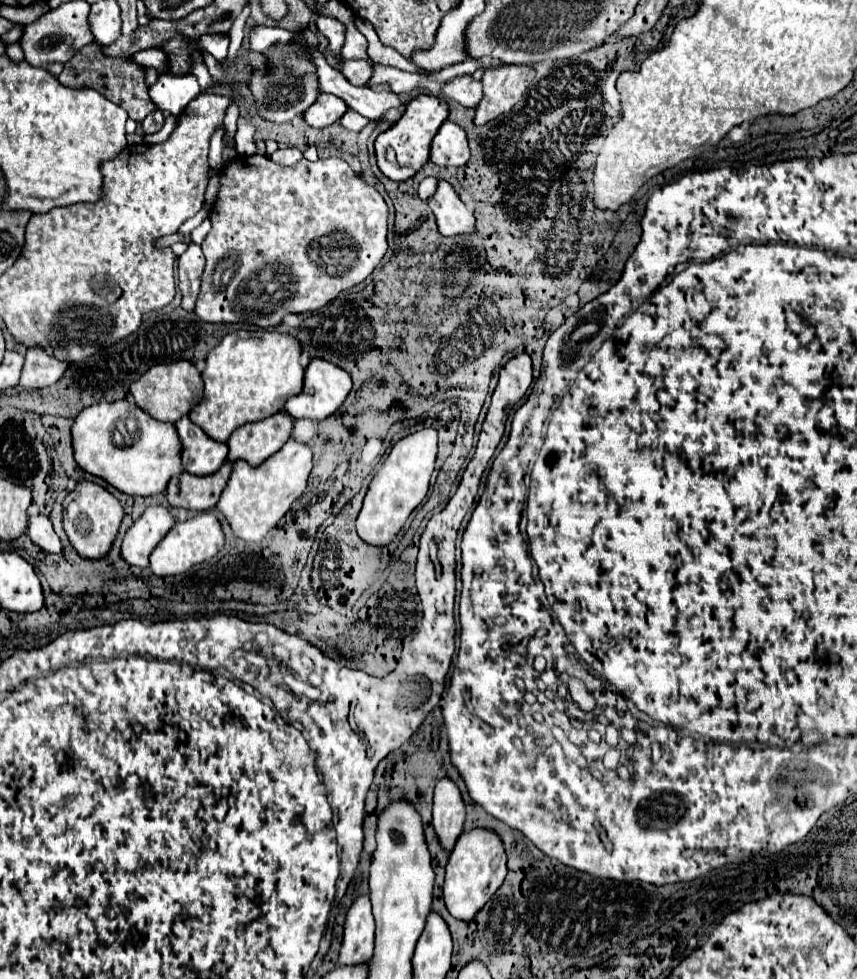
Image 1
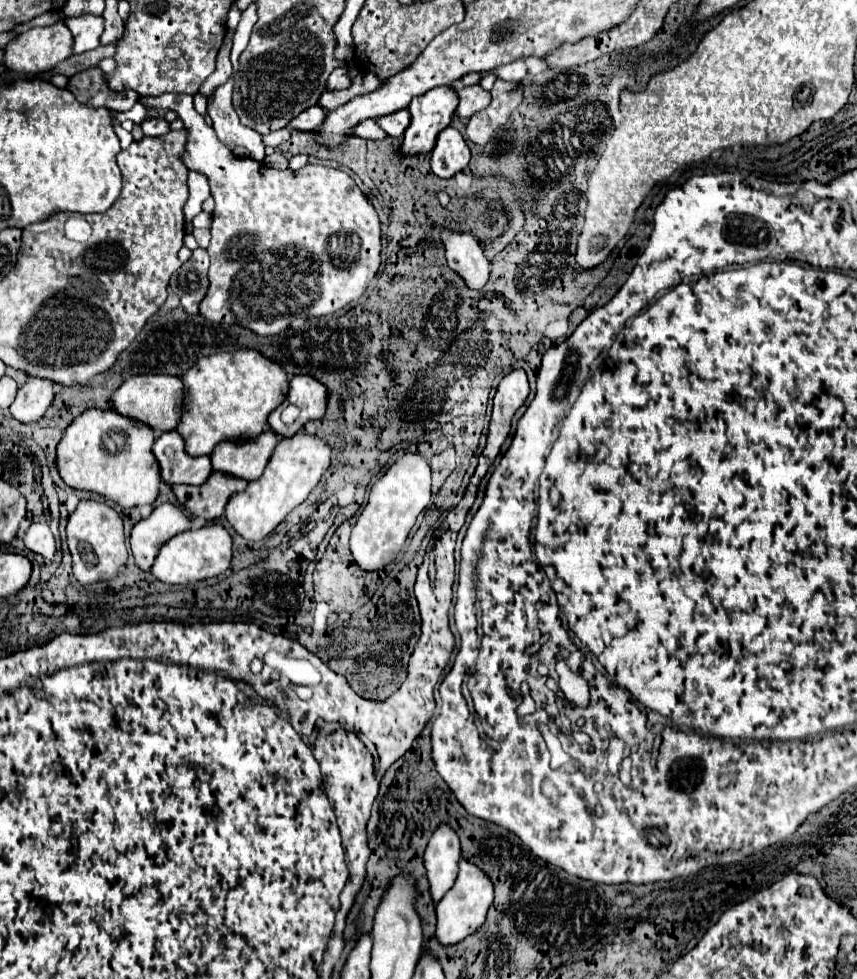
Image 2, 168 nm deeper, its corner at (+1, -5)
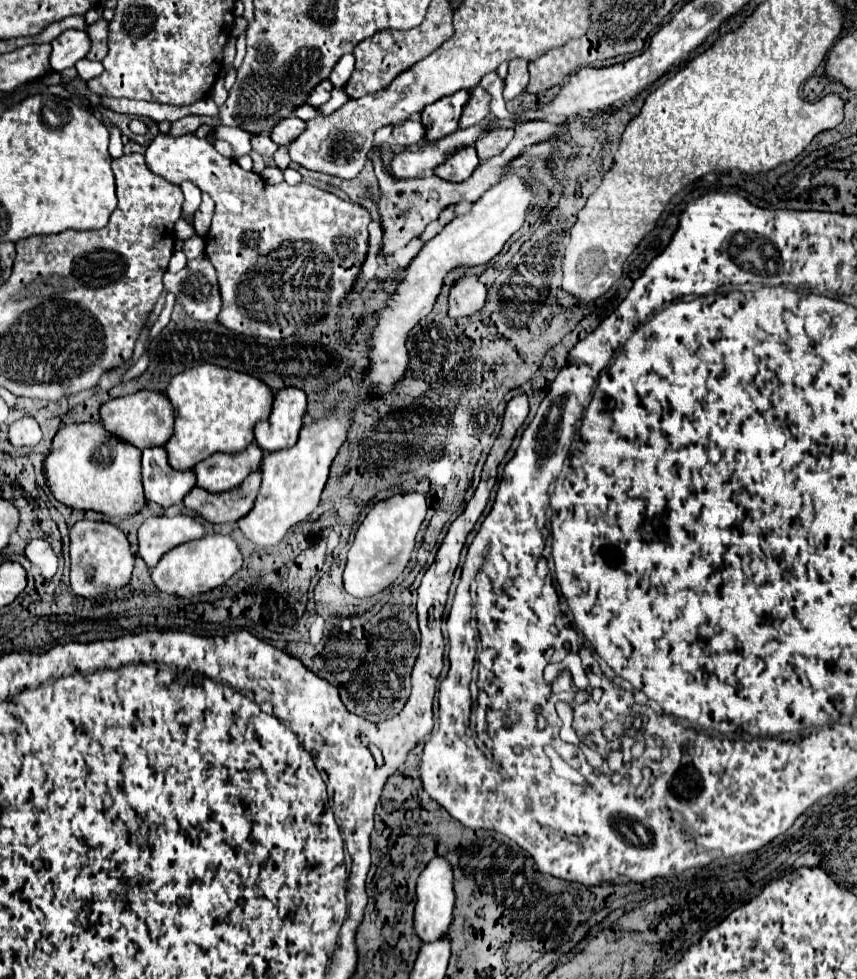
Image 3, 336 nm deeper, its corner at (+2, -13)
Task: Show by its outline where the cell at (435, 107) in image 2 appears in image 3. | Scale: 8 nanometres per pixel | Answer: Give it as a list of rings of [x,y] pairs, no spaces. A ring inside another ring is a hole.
[[[461,90],[455,92],[451,96],[445,96],[441,100],[437,100],[435,104],[427,106],[423,110],[423,124],[427,128],[427,142],[435,142],[451,132],[457,130],[457,122],[459,116],[463,112],[463,106],[469,100],[469,90]]]

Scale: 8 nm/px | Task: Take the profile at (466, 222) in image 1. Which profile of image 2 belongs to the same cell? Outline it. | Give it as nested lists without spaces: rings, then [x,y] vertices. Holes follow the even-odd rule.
[[[442,228],[442,244],[446,250],[446,260],[452,270],[456,270],[470,288],[482,288],[488,282],[490,260],[484,254],[480,242],[472,232],[456,232]]]

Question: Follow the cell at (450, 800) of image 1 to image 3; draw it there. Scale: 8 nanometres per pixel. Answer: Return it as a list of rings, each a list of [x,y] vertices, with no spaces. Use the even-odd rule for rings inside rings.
[[[435,856],[429,862],[429,868],[425,868],[417,880],[417,904],[415,904],[415,922],[413,928],[417,936],[429,944],[433,940],[441,940],[445,936],[449,924],[451,924],[451,912],[453,912],[453,872],[449,862],[443,856]]]

